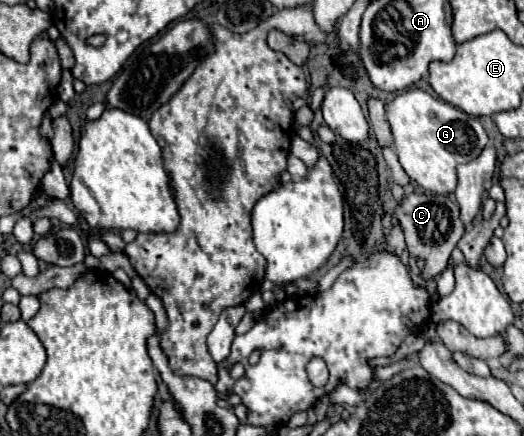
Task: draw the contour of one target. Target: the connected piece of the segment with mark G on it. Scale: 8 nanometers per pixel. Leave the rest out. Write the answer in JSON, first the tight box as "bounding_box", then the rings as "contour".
{"bounding_box":[387,88,489,194],"contour":[[[411,88],[395,96],[387,106],[387,122],[393,134],[393,148],[407,176],[421,188],[435,194],[451,194],[457,188],[457,164],[475,160],[489,144],[489,136],[479,118],[427,94]]]}

